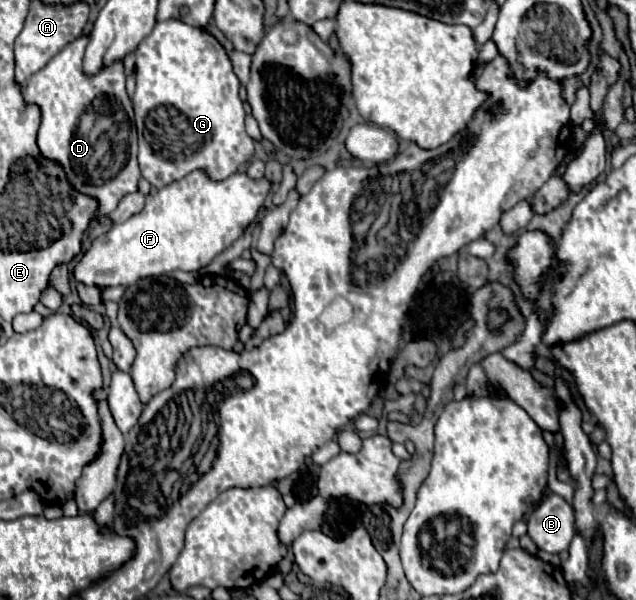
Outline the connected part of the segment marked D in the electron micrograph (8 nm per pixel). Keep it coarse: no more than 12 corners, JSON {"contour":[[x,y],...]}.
{"contour":[[87,37],[29,79],[41,155],[109,215],[141,179],[123,65]]}

